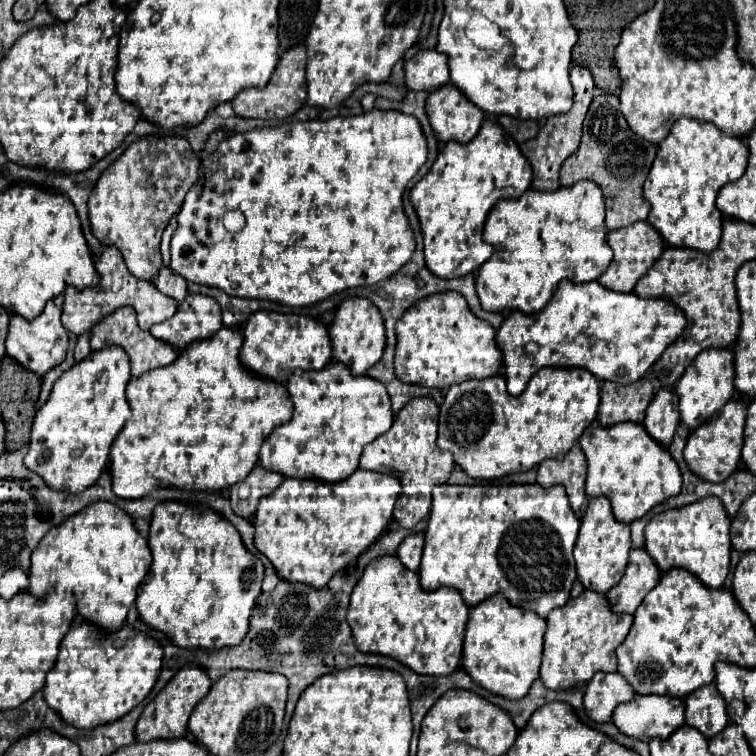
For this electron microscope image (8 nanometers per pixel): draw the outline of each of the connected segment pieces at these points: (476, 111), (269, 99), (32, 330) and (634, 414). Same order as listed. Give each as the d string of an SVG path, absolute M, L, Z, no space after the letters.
M454 84L432 90L426 98L426 112L436 138L442 142L470 142L484 120L484 112L476 104L470 104Z
M304 44L286 50L280 56L274 76L264 88L246 88L238 96L234 96L232 106L236 116L270 120L270 118L286 118L286 116L292 116L296 110L300 110L306 104L306 56L308 54Z
M54 300L46 302L46 308L34 320L24 320L22 316L14 314L10 320L8 338L6 338L8 356L18 360L26 370L32 370L40 376L50 368L54 368L56 364L60 364L68 350L68 330L64 328L60 316L62 316L62 308L56 306Z
M648 378L636 380L632 384L602 382L600 388L600 408L598 422L602 426L612 426L616 422L642 422L642 416L654 396L654 386Z

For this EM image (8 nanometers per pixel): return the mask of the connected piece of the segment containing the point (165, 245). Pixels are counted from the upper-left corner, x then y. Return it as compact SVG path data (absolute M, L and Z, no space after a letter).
M177 215L173 216L163 232L160 244L163 265L170 265L170 241L177 227Z

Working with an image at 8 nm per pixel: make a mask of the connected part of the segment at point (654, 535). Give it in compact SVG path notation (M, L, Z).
M706 496L694 504L656 514L648 522L644 536L646 536L644 546L662 572L672 566L680 566L694 572L694 576L708 588L720 588L724 584L728 576L732 544L730 544L730 518L718 496Z

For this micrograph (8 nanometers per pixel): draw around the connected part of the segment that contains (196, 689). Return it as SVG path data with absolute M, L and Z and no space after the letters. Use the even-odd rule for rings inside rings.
M186 664L184 668L180 668L176 672L176 676L164 686L164 690L160 690L160 694L156 694L156 698L152 702L148 702L148 706L144 708L138 724L136 724L136 740L154 740L154 738L180 738L186 734L186 726L188 726L188 718L194 710L194 706L208 694L212 686L212 680L208 676L208 672L204 668L200 668L198 664Z

